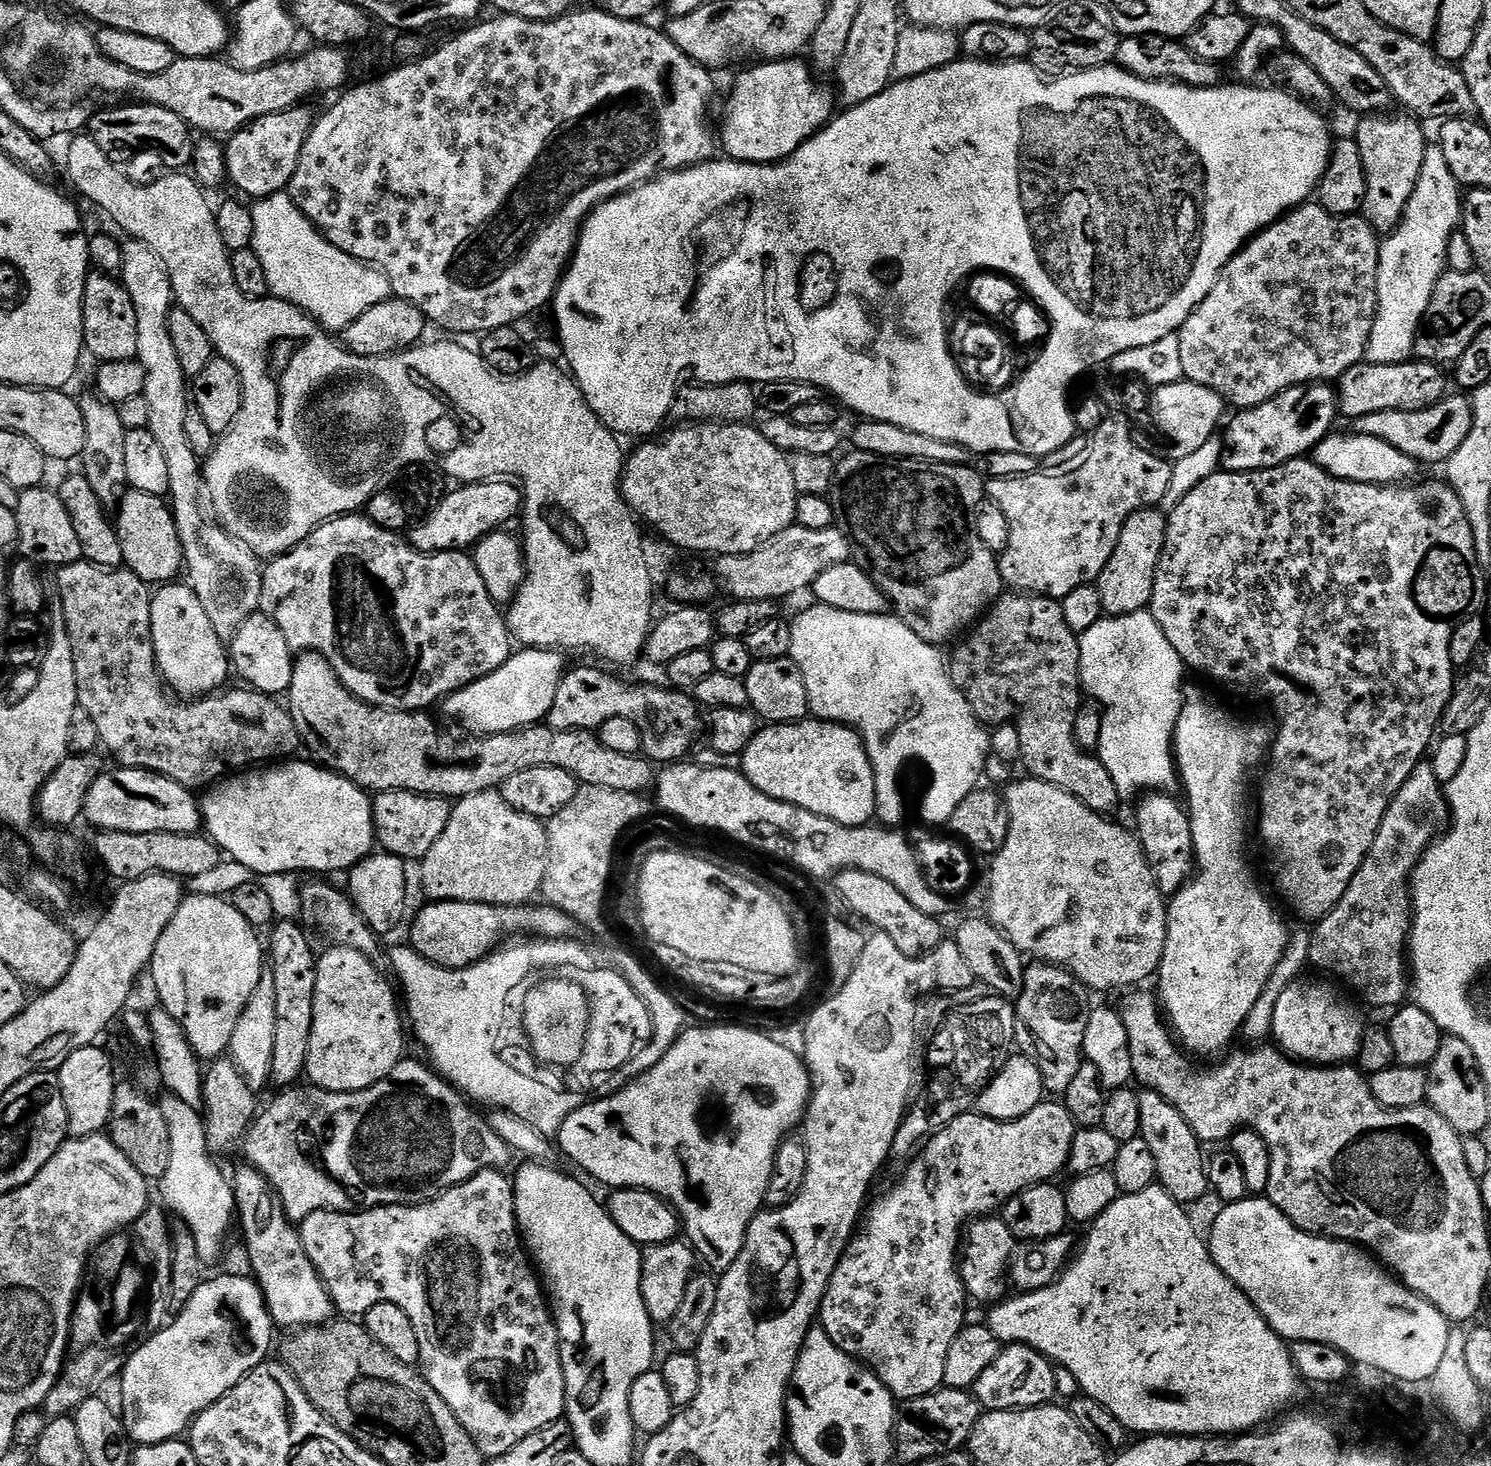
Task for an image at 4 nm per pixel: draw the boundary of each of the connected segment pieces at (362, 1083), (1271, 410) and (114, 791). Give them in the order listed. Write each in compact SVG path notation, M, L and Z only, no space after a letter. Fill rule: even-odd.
M331 945L317 957L314 994L314 1020L311 1023L305 1077L316 1088L332 1093L357 1092L386 1079L405 1057L404 1016L396 991L374 966L375 961L352 947Z
M1331 383L1300 384L1297 388L1286 390L1270 402L1262 402L1257 408L1245 408L1235 413L1232 421L1227 421L1222 432L1220 463L1225 472L1257 472L1267 468L1277 468L1291 460L1307 457L1337 427L1338 392Z
M119 766L113 769L113 772L101 771L86 796L84 816L93 824L93 829L130 834L169 832L183 836L194 836L201 831L200 800L192 797L195 796L193 789L184 788L157 772Z

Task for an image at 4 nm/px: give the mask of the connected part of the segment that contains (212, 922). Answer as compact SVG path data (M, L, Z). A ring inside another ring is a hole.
M185 895L178 906L178 914L174 914L162 938L158 938L150 965L150 976L152 972L156 992L164 1003L161 1004L163 1011L169 1012L179 1022L190 1046L204 1062L219 1060L228 1052L230 1038L234 1038L234 1026L238 1026L238 1018L242 1018L242 1012L266 970L262 936L260 940L251 922L231 902L231 899L222 896Z

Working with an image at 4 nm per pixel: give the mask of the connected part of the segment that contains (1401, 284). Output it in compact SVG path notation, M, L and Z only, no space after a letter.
M1432 142L1424 149L1424 157L1422 158L1422 174L1418 174L1418 186L1414 186L1414 194L1410 194L1410 202L1406 206L1404 216L1400 220L1400 224L1390 234L1383 237L1380 245L1380 265L1378 266L1378 306L1376 307L1376 317L1374 318L1374 330L1370 330L1370 342L1368 343L1367 363L1370 364L1401 364L1407 360L1413 359L1416 351L1416 336L1420 333L1420 324L1424 321L1426 310L1430 306L1430 298L1432 291L1440 277L1446 271L1446 246L1450 246L1450 238L1452 233L1457 231L1458 225L1462 220L1462 186L1454 178L1454 174L1450 174L1450 165L1446 162L1446 154L1442 154L1439 143Z

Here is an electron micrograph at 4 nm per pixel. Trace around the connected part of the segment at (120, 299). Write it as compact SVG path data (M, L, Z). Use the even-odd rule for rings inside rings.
M95 270L89 271L84 291L84 347L96 362L122 362L138 357L138 314L134 314L134 302L130 302L130 294L117 277Z

